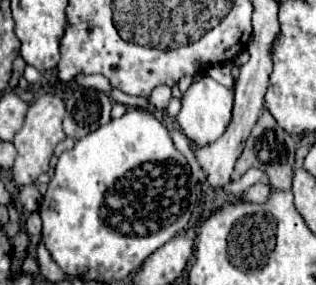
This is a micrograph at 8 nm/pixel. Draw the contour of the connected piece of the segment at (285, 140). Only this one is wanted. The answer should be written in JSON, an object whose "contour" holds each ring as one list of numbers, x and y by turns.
{"contour":[[265,109,263,115,259,117,257,125,253,127,253,131,249,133,247,137,247,143,245,143,245,151,241,153,241,157,237,159,237,165,235,165,235,171,231,175,233,181,237,181,247,169,251,167,257,167,261,169,267,179,271,181,271,185,275,189,291,189,291,179,293,179,293,165,295,165,295,149,297,149,297,143,293,141,293,137,283,131,275,119,271,117,271,113]]}

